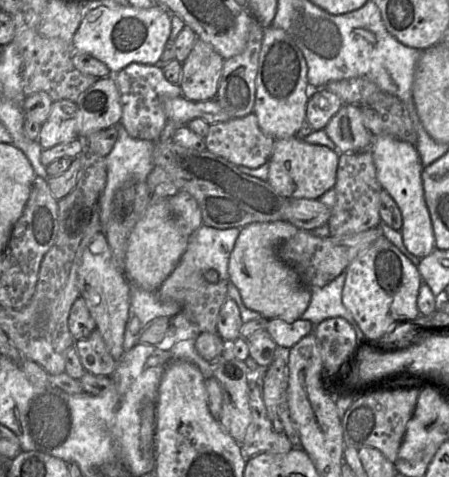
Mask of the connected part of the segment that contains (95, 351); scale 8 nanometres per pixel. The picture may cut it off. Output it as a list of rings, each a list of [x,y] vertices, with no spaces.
[[[94,330],[88,337],[75,341],[80,361],[86,372],[111,376],[117,361],[110,354],[99,331]]]

